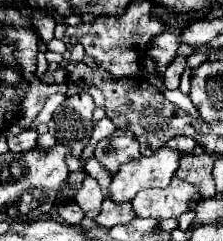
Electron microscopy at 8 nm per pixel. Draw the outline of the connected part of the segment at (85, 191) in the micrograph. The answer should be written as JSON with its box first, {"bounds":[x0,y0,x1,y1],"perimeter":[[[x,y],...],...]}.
{"bounds":[75,175,105,219],"perimeter":[[[87,175],[87,177],[83,179],[77,195],[75,195],[75,201],[79,203],[79,207],[83,209],[83,213],[85,213],[89,219],[97,217],[99,211],[101,211],[103,199],[105,199],[105,195],[103,195],[99,183],[97,183],[91,175]]]}

